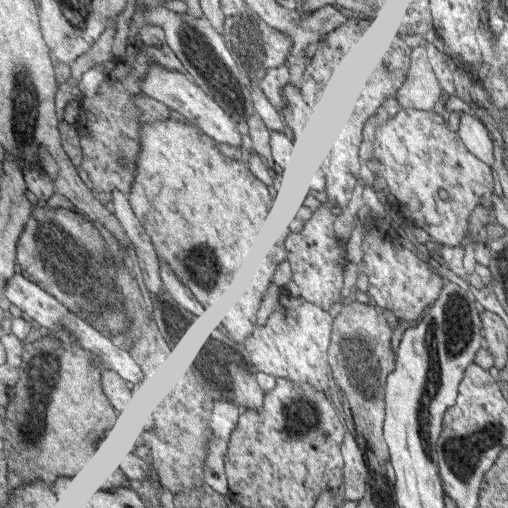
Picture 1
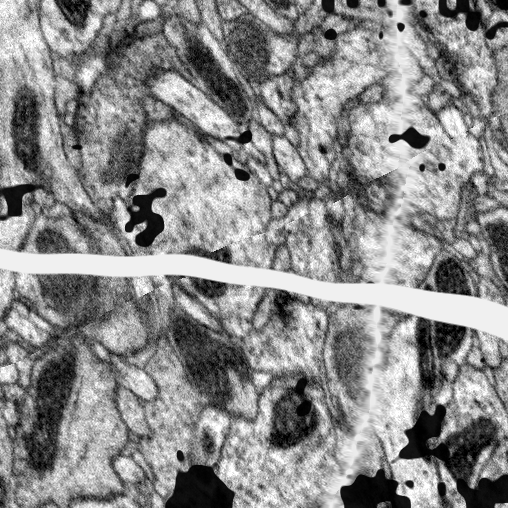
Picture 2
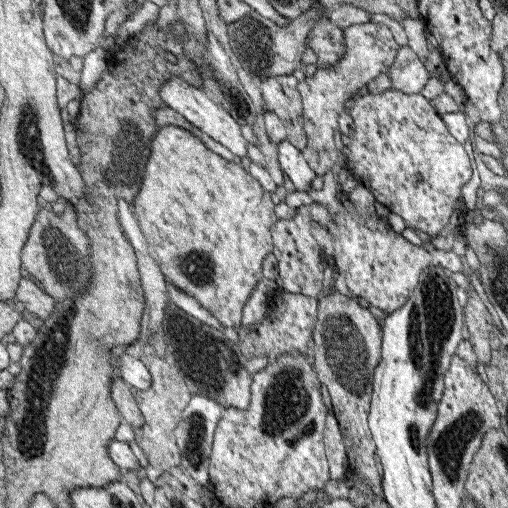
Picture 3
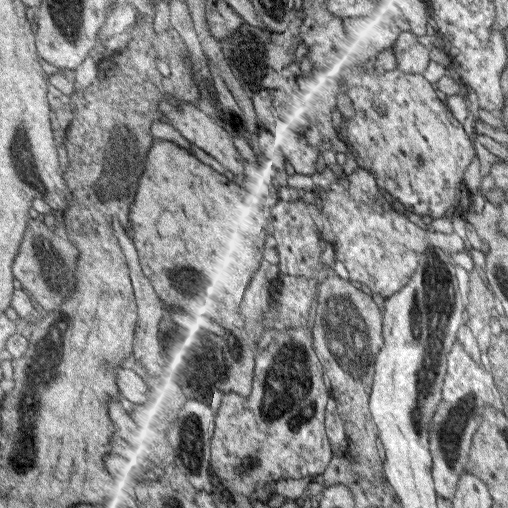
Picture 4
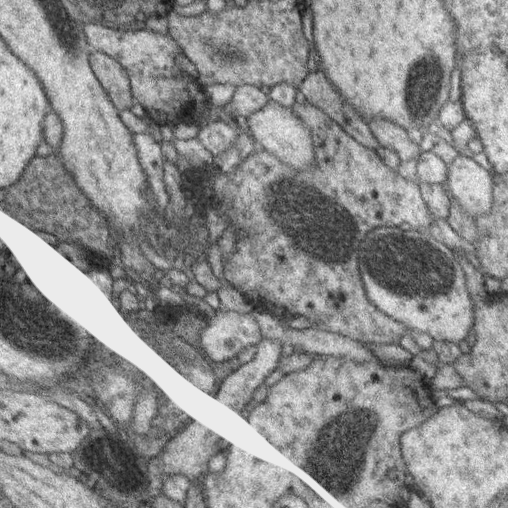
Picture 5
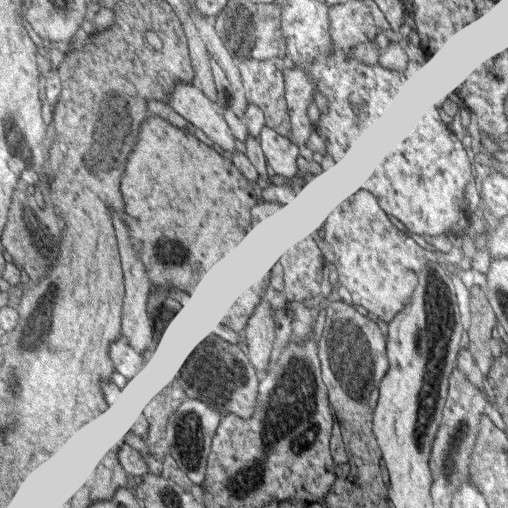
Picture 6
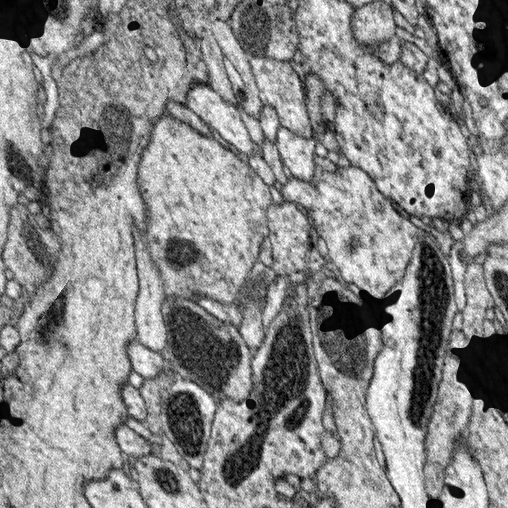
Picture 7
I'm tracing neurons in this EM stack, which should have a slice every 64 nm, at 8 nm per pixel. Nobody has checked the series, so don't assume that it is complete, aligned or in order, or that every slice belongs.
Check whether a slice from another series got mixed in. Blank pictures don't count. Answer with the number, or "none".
5

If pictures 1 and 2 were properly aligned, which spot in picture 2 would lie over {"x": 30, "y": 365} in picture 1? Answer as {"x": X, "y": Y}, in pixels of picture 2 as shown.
{"x": 44, "y": 384}

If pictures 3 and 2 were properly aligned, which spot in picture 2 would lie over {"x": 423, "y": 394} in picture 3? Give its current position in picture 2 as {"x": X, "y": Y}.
{"x": 430, "y": 399}

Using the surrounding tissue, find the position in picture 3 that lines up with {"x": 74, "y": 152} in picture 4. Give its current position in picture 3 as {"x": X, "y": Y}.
{"x": 78, "y": 137}

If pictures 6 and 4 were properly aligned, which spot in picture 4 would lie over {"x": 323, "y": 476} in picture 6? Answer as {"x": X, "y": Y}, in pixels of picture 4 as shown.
{"x": 316, "y": 450}

